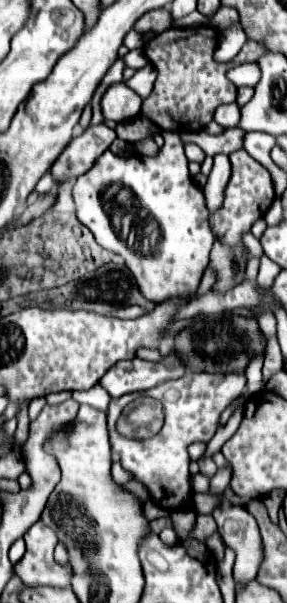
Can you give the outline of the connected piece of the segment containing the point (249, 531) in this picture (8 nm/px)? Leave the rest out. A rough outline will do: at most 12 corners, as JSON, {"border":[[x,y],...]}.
{"border":[[218,497],[212,513],[226,547],[234,549],[234,579],[250,581],[262,565],[256,519]]}

